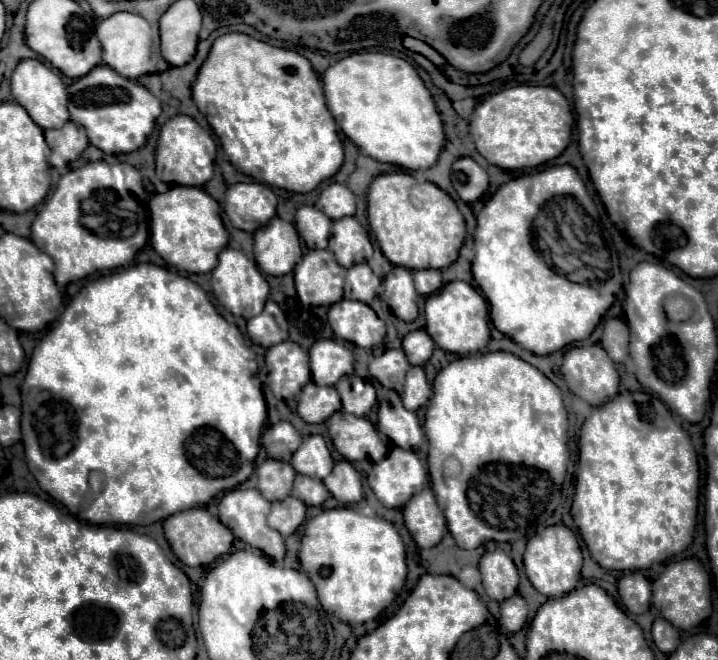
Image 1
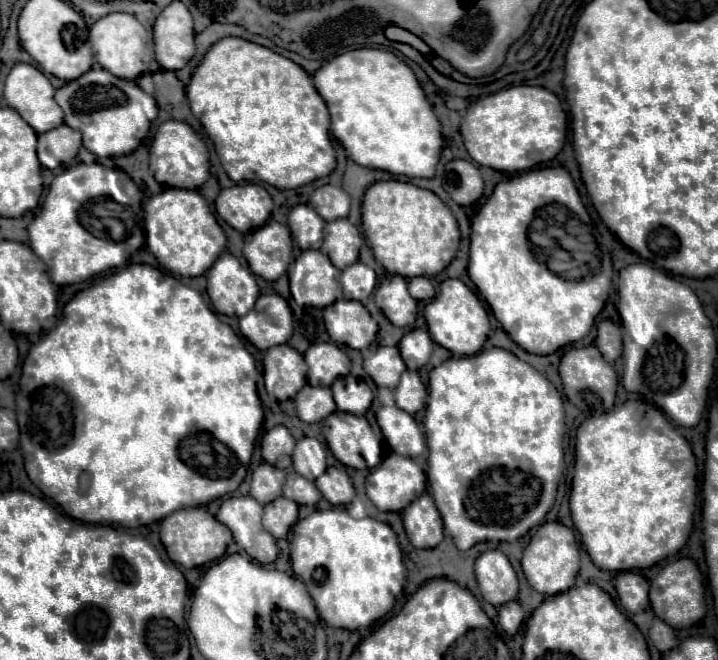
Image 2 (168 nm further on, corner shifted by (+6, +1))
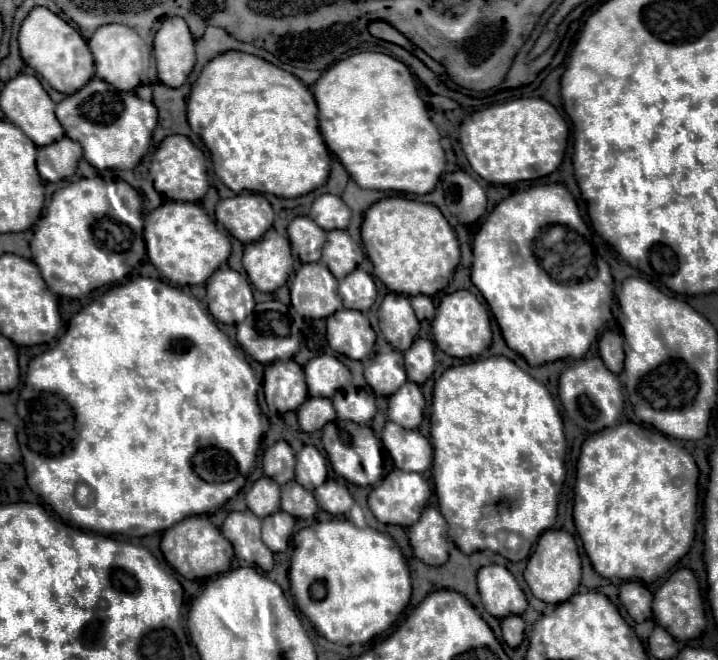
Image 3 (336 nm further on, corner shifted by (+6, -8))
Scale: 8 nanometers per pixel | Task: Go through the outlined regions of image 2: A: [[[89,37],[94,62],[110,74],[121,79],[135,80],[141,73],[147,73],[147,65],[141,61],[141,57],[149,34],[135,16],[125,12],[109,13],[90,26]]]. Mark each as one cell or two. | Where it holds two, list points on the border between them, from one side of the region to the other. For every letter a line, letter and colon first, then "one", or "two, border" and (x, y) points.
A: one

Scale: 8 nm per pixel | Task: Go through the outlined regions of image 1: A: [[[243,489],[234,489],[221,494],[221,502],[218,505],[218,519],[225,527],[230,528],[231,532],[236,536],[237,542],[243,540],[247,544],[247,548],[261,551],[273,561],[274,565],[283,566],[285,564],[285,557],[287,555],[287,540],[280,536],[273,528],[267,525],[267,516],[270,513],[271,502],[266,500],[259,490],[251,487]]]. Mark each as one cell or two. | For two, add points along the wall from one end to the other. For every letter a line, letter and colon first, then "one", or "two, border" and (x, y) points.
A: one

